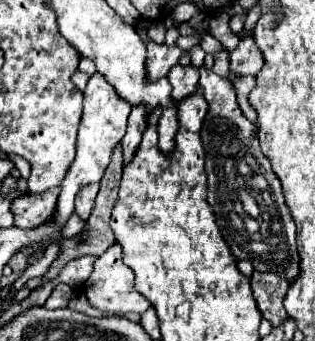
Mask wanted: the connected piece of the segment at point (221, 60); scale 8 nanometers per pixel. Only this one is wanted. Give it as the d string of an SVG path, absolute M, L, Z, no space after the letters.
M219 51L219 53L215 55L215 65L213 65L213 71L215 71L217 75L223 75L223 77L233 75L233 71L229 69L229 51Z

